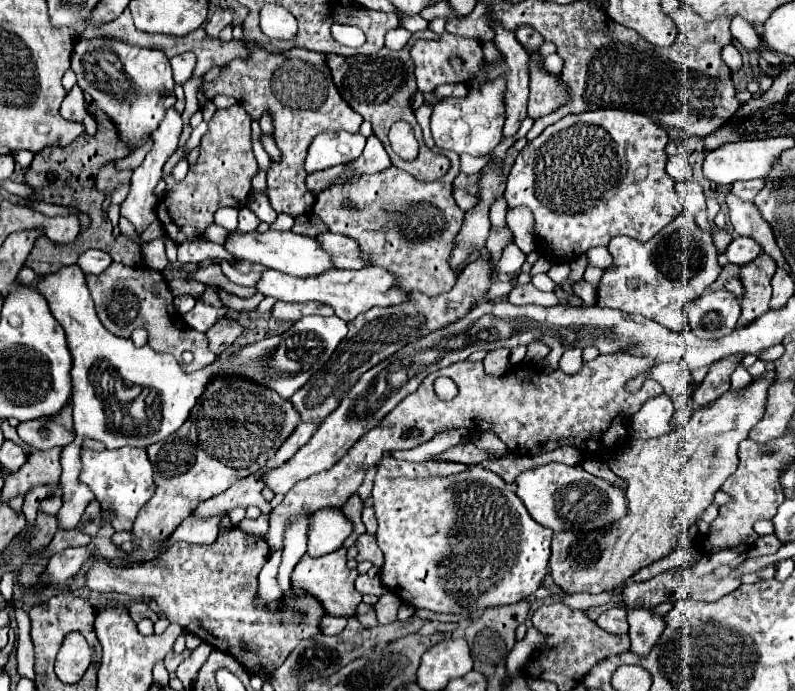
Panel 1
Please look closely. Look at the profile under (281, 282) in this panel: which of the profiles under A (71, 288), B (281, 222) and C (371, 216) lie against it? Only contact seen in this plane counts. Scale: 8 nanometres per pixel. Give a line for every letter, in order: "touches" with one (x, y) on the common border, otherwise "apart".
A: touches (340, 318)
B: apart
C: touches (391, 274)

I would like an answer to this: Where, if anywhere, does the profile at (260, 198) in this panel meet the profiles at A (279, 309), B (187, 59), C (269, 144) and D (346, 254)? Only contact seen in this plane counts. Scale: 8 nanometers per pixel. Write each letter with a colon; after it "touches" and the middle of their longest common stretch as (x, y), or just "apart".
A: apart
B: apart
C: apart
D: apart

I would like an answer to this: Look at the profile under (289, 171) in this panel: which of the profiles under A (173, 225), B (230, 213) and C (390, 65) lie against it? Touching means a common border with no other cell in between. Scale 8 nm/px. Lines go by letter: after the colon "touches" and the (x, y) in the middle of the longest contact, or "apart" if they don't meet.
A: touches (245, 109)
B: apart
C: touches (351, 107)

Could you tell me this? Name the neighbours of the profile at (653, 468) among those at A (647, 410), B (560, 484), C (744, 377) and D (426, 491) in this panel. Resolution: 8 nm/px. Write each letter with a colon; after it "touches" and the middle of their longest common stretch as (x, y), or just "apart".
A: touches (655, 437)
B: touches (599, 529)
C: touches (741, 388)
D: touches (550, 549)

